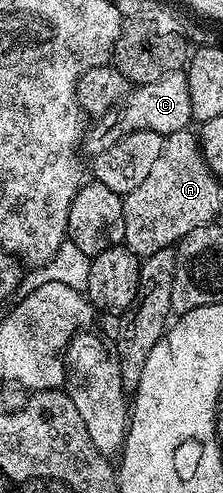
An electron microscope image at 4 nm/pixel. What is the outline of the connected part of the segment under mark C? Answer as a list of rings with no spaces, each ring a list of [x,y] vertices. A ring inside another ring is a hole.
[[[186,72],[170,73],[165,79],[157,79],[157,83],[136,85],[128,92],[125,100],[110,109],[104,117],[98,118],[95,125],[86,130],[82,148],[94,155],[105,151],[105,147],[113,147],[117,139],[129,135],[133,131],[152,129],[161,134],[181,131],[192,124],[191,85],[187,82]]]

